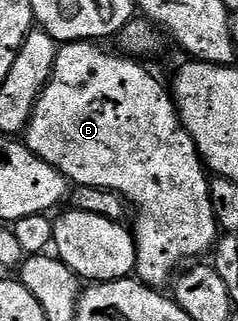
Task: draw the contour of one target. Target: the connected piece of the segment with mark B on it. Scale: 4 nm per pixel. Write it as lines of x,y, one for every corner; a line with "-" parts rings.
73,41
64,44
60,48
55,60
55,70
51,72
51,82
43,89
39,97
39,102
35,105
35,110
31,113
31,121
25,130
25,144
31,152
36,153
41,160
49,163
57,171
61,171
68,182
76,186
97,187
98,189
108,189
114,193
119,193
133,206
133,236
135,239
135,272
134,276
142,281
144,285
152,287
163,287
163,284
170,282
176,276
178,267
182,261
190,262
192,259
199,259
202,253
210,254
215,248
217,238
221,230
219,222
215,220
213,203
211,202
211,182
208,170
203,164
203,158
199,155
199,149
193,143
193,139
187,134
187,128
179,120
179,111
175,108
172,94
143,66
138,60
118,52
106,53
104,46
90,41

